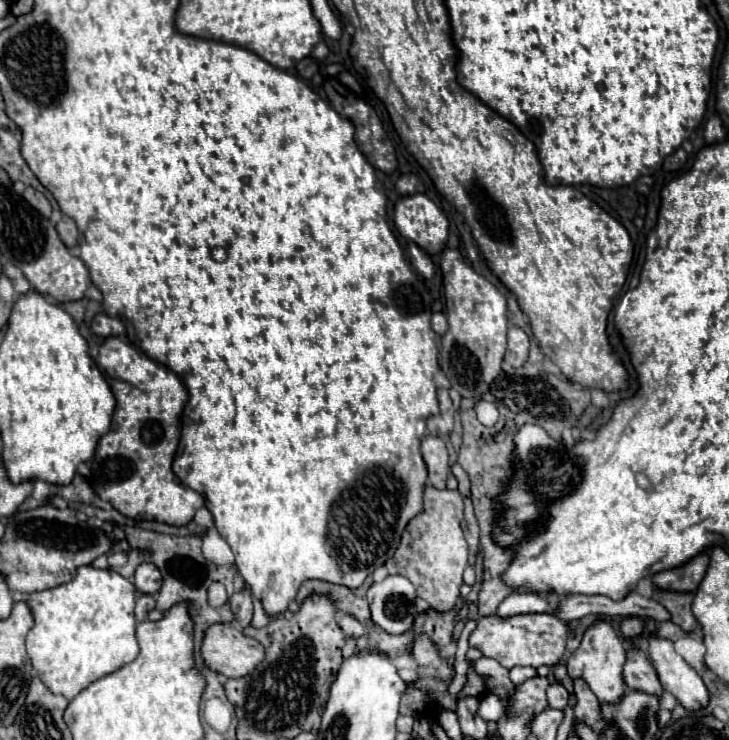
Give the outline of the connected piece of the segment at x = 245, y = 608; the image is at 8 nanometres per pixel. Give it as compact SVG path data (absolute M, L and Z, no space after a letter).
M239 591L229 599L229 603L231 603L231 611L233 611L235 619L241 623L241 627L247 627L251 621L251 615L253 615L251 595L247 591Z

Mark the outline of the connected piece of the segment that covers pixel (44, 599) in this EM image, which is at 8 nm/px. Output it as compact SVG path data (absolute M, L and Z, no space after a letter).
M79 567L69 583L33 591L25 597L33 613L27 653L37 677L55 695L73 699L89 683L121 669L139 655L135 639L135 587L113 569Z

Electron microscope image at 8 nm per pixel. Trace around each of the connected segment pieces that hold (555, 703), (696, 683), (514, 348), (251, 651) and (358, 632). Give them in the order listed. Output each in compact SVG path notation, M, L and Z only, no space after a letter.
M561 683L549 685L549 689L547 689L549 707L553 707L553 709L565 709L567 707L567 699L569 699L569 693L567 693L567 689Z
M649 637L649 657L659 675L665 691L673 693L675 699L687 711L701 711L709 703L709 691L699 673L685 663L675 651L673 641Z
M511 325L509 327L509 335L507 335L507 353L505 353L505 361L513 367L521 367L527 361L527 353L529 353L529 337L523 329Z
M215 623L205 631L201 657L211 671L223 677L243 677L263 661L265 649L231 623Z
M337 613L337 625L341 627L345 637L361 637L365 633L363 625L357 619L353 619L349 615L343 615L343 613Z

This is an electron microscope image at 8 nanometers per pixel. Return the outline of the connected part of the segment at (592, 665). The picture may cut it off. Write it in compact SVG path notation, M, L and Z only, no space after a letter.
M599 621L585 631L581 645L567 661L567 671L571 679L577 679L577 677L585 679L601 703L619 703L627 691L625 681L621 679L623 665L625 665L625 647L619 635L613 631L609 623Z

